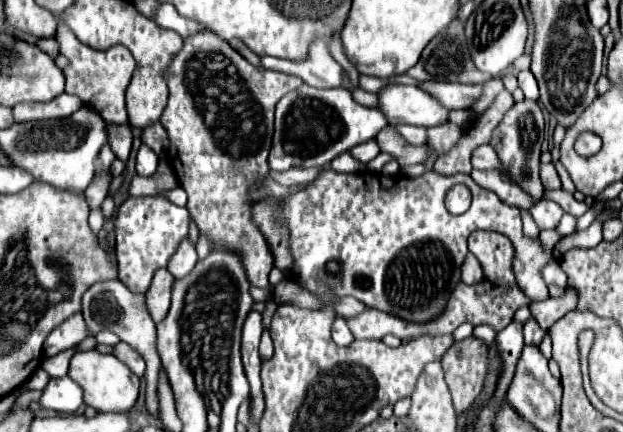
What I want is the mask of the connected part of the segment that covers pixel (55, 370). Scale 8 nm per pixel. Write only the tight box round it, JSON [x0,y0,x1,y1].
[43,346,77,376]

